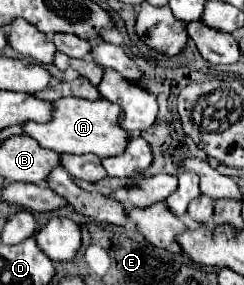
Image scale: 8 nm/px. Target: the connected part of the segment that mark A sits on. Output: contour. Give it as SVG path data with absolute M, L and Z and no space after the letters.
M65 97L53 101L53 119L49 123L25 123L25 131L45 149L73 155L93 153L99 157L113 157L121 155L129 143L129 133L121 127L119 117L121 107L105 99L87 101L79 97Z

